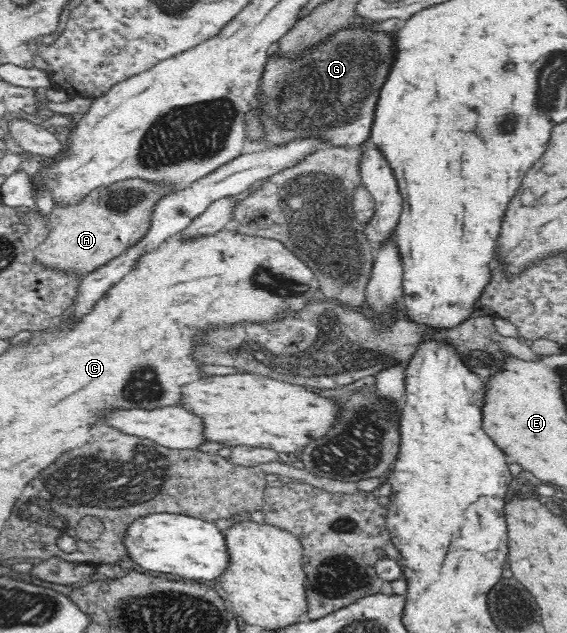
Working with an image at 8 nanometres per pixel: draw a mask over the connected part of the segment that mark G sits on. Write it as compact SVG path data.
M353 19L349 22L349 29L335 34L331 40L317 46L303 58L285 61L280 58L279 51L268 58L259 86L259 89L264 91L265 98L263 118L267 136L263 138L263 142L280 145L295 137L319 135L330 146L343 147L347 144L361 146L369 140L379 89L384 85L393 60L393 32L385 36L376 32L361 31L353 27Z

